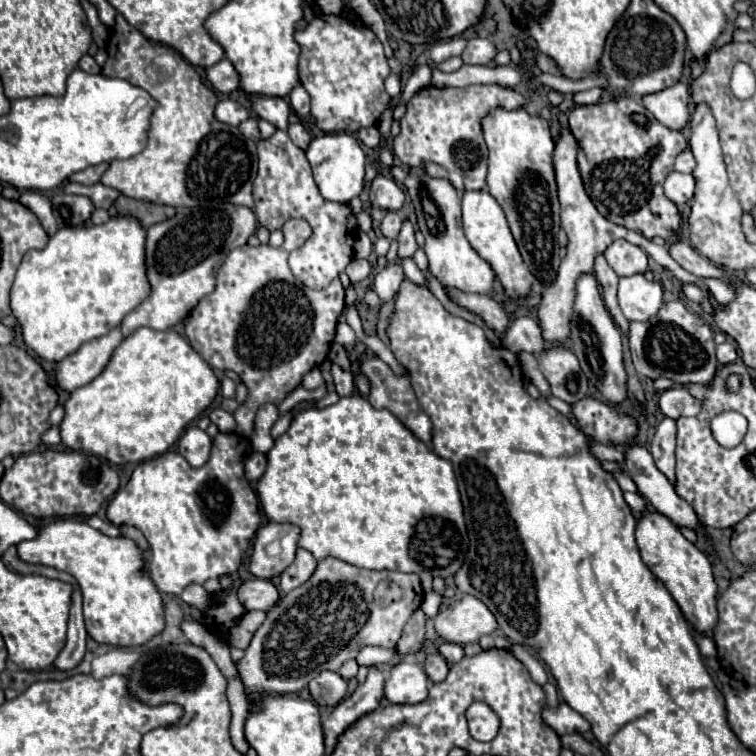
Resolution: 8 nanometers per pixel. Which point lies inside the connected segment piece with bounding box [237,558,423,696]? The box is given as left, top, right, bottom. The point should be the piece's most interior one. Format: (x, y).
(338, 606)

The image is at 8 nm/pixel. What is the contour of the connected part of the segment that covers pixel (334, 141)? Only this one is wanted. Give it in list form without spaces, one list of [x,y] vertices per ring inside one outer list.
[[[341,132],[341,134],[323,134],[319,138],[311,138],[305,154],[307,154],[315,182],[323,198],[341,202],[341,204],[349,204],[351,198],[361,196],[367,158],[365,158],[363,148],[359,146],[359,140],[353,134]]]

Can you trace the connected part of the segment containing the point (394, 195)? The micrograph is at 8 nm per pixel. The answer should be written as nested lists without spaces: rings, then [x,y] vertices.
[[[377,174],[371,188],[369,188],[369,200],[373,206],[379,206],[379,208],[399,210],[405,202],[405,194],[393,178]]]

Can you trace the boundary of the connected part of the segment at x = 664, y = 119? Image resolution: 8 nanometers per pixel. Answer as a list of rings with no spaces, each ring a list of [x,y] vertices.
[[[677,82],[657,94],[643,98],[643,106],[669,130],[683,130],[689,122],[689,86]]]

